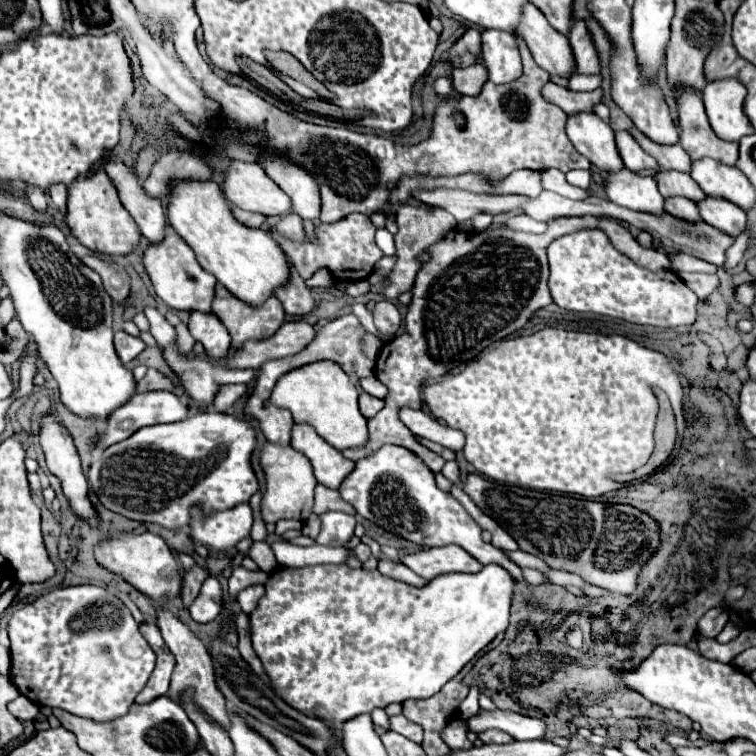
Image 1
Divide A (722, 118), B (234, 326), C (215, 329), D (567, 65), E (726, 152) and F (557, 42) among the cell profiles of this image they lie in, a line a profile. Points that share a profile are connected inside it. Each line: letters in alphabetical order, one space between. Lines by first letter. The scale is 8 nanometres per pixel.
A
B
C
D F
E

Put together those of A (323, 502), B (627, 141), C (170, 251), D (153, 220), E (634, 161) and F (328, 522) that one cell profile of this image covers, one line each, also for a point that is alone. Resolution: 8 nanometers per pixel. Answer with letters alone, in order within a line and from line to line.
A
B E
C
D
F

